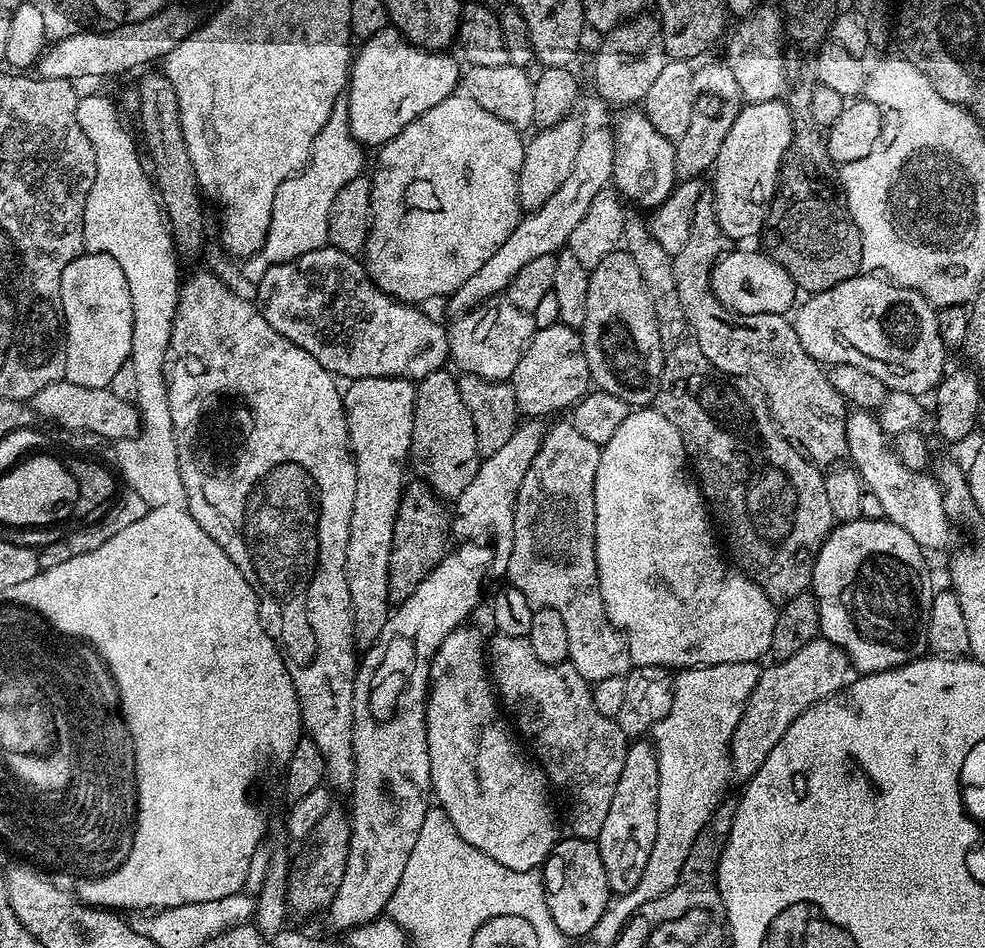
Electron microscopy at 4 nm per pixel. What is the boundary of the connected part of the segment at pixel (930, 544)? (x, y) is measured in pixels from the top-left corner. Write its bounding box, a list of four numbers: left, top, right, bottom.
[846,410,954,549]

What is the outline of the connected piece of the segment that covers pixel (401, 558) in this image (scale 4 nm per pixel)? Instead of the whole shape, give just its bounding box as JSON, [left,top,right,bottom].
[388,478,450,605]

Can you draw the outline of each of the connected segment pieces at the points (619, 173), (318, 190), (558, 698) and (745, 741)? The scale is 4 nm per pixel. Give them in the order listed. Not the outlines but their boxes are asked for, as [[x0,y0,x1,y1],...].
[[611,110,678,210],[243,103,365,282],[486,634,628,840],[727,638,853,782]]

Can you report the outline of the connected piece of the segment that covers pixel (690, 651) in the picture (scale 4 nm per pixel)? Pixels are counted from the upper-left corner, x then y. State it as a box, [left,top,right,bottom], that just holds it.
[594,406,778,670]

